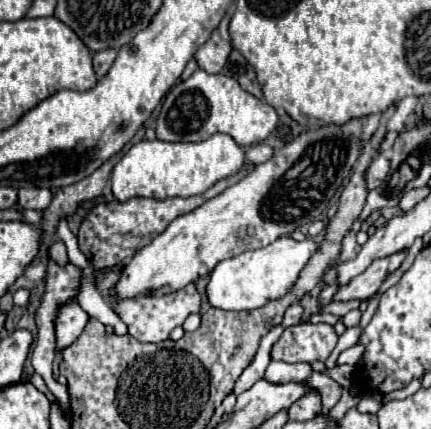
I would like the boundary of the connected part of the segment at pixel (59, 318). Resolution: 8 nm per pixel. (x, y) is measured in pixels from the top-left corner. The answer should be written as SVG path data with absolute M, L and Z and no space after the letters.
M76 300L64 302L58 308L58 314L54 320L56 350L62 352L66 346L70 346L82 334L88 320L90 320L90 316L80 308L80 304Z

